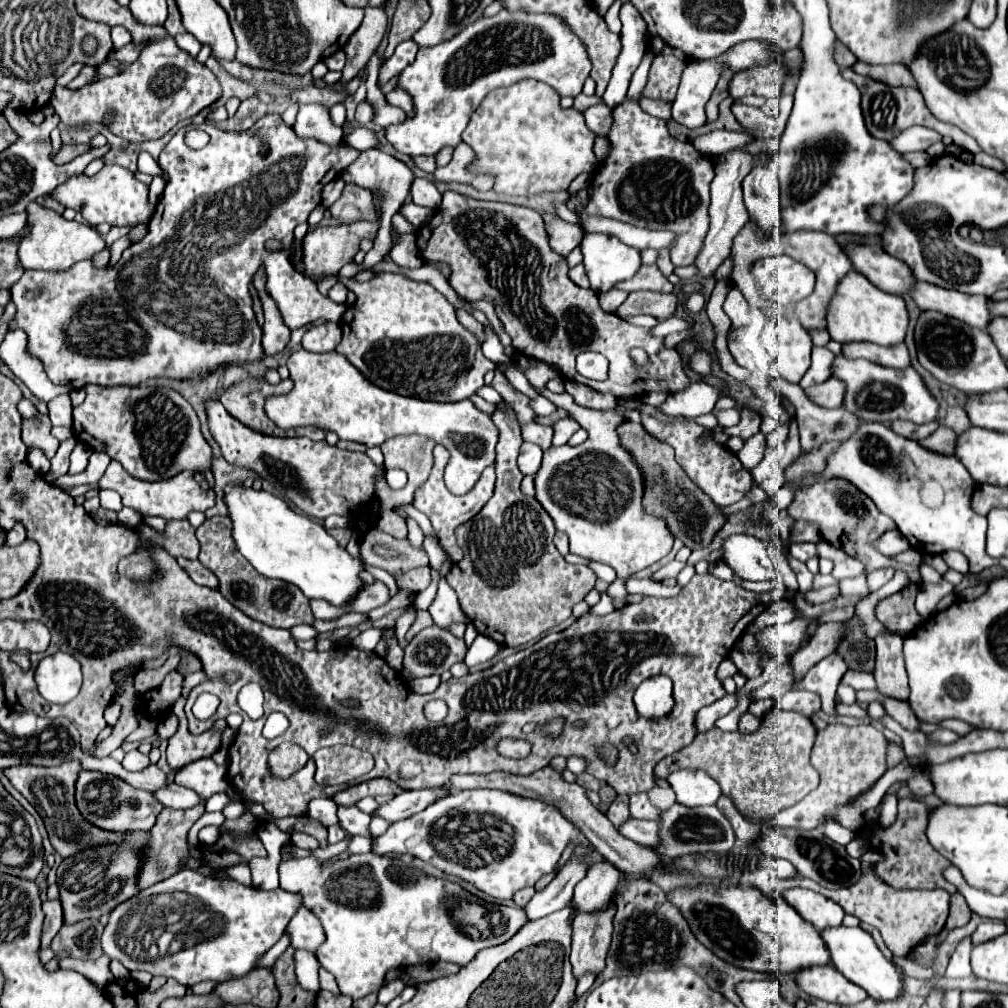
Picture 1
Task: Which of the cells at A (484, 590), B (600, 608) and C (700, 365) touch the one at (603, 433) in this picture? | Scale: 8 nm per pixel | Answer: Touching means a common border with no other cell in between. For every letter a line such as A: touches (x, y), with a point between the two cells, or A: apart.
A: touches (546, 511)
B: touches (612, 600)
C: apart

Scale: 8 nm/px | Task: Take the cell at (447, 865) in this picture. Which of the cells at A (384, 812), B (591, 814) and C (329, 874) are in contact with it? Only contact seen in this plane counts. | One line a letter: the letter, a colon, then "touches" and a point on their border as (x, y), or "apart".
A: touches (418, 812)
B: touches (533, 799)
C: touches (384, 854)

